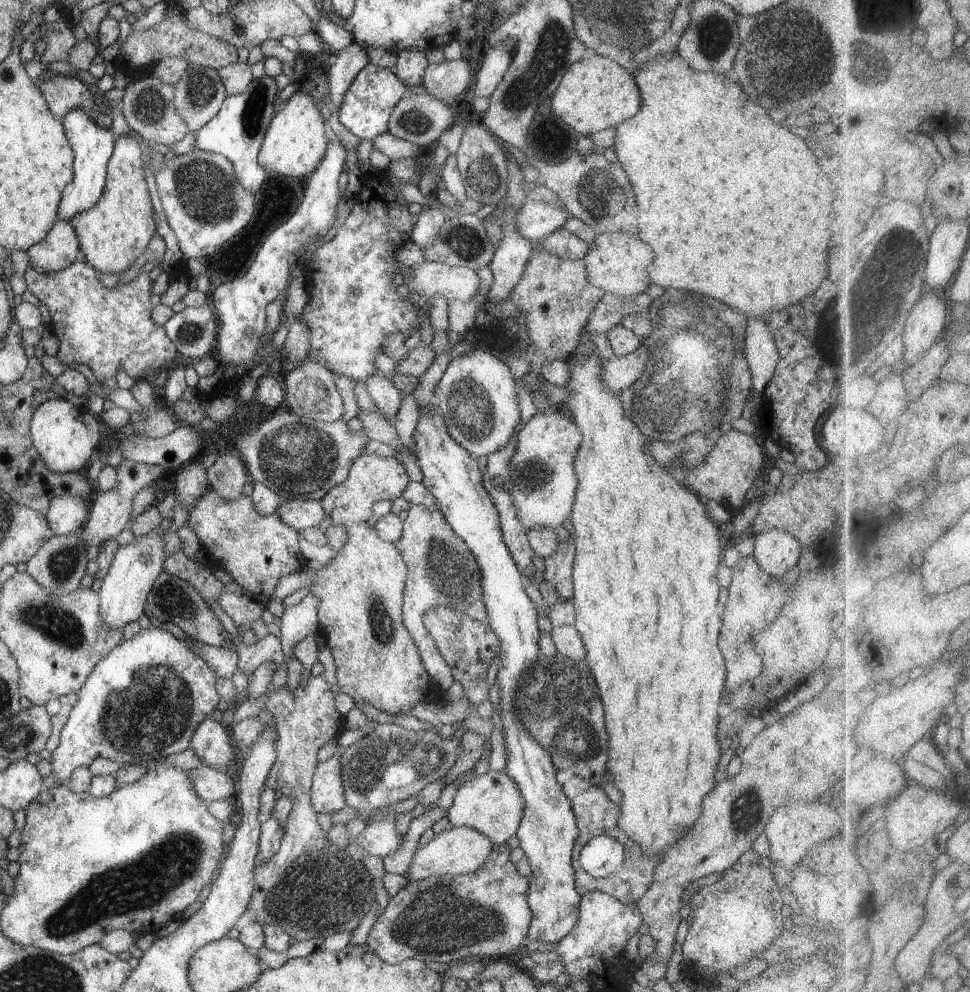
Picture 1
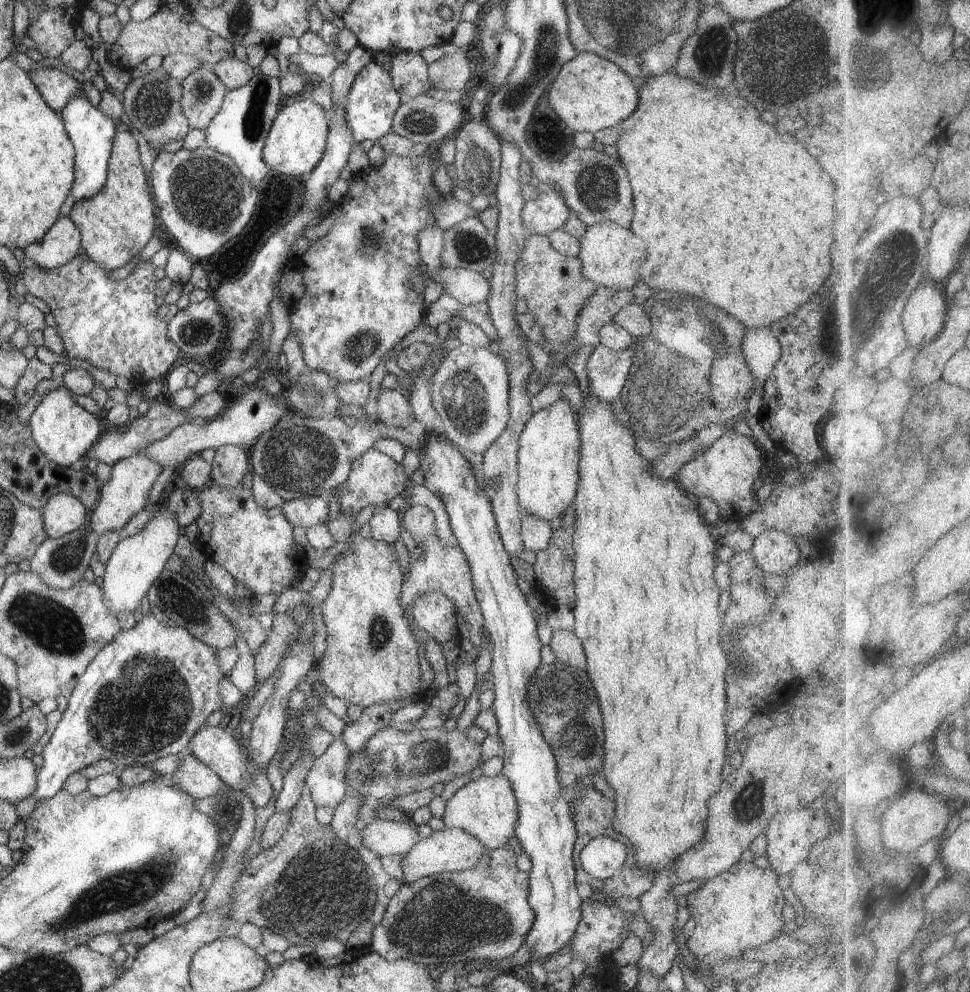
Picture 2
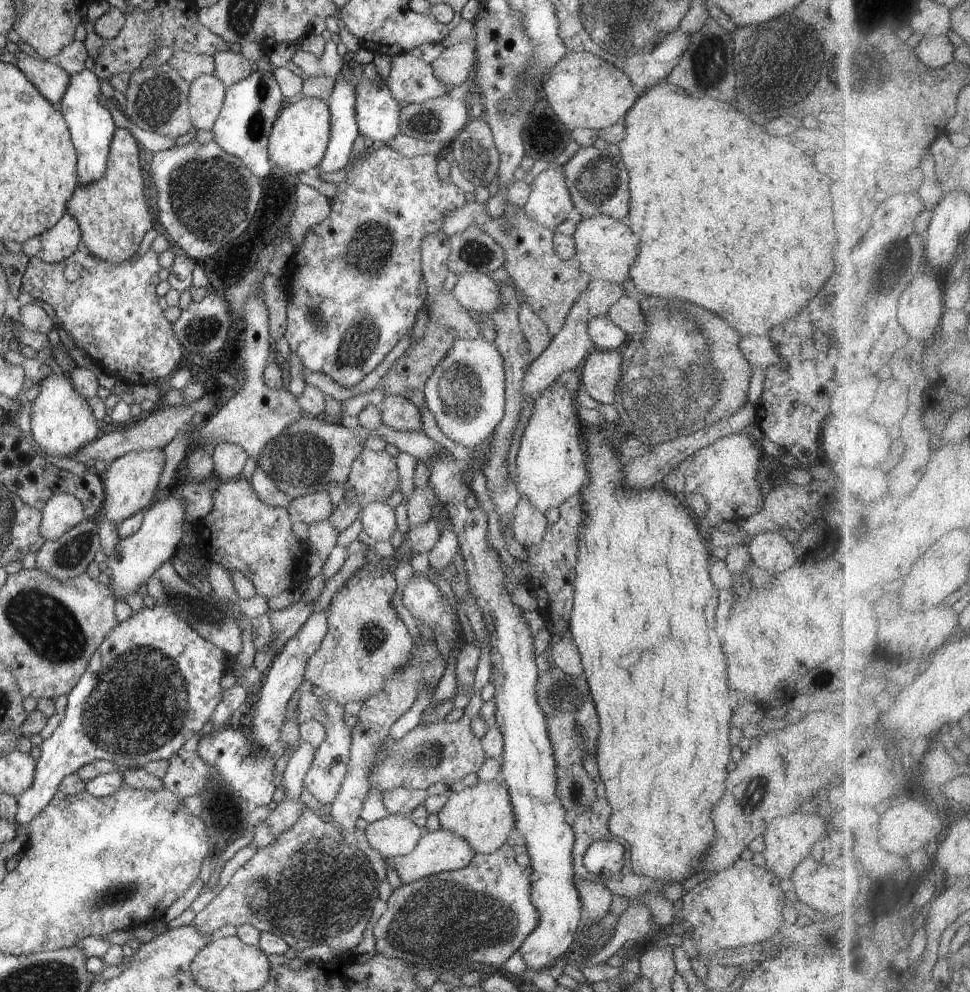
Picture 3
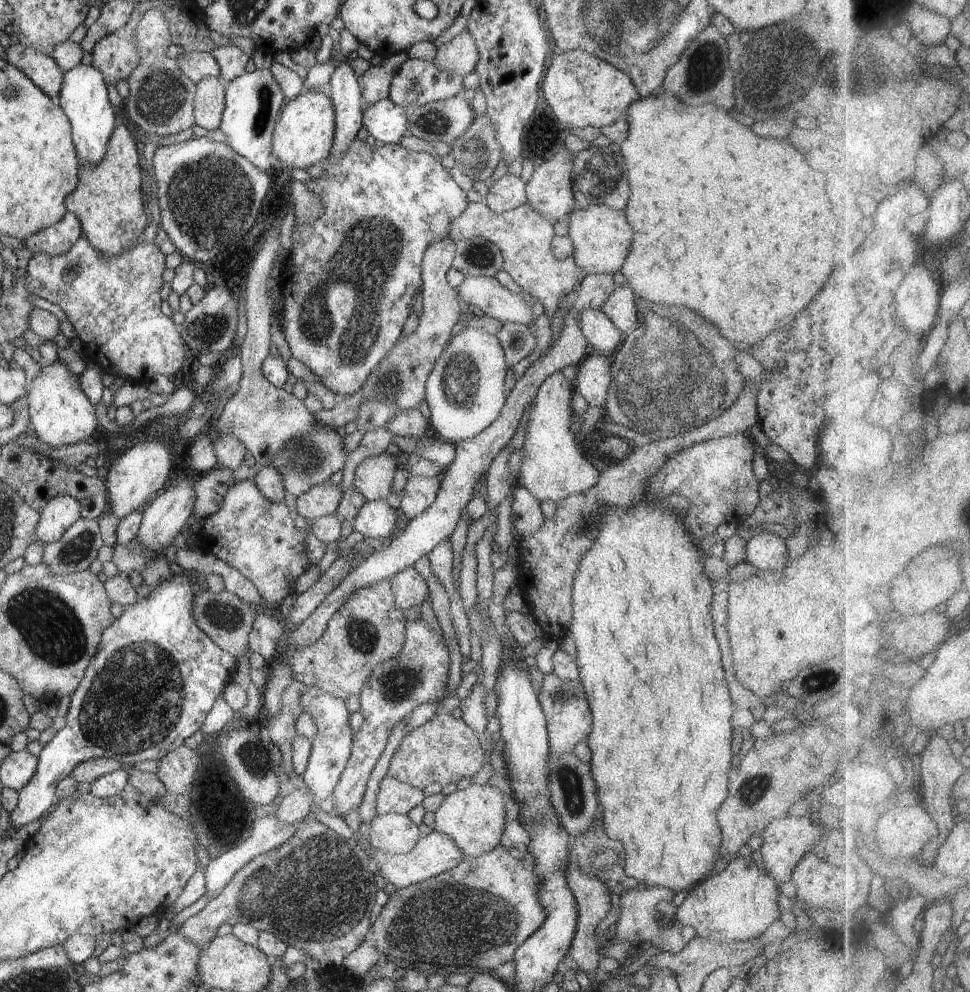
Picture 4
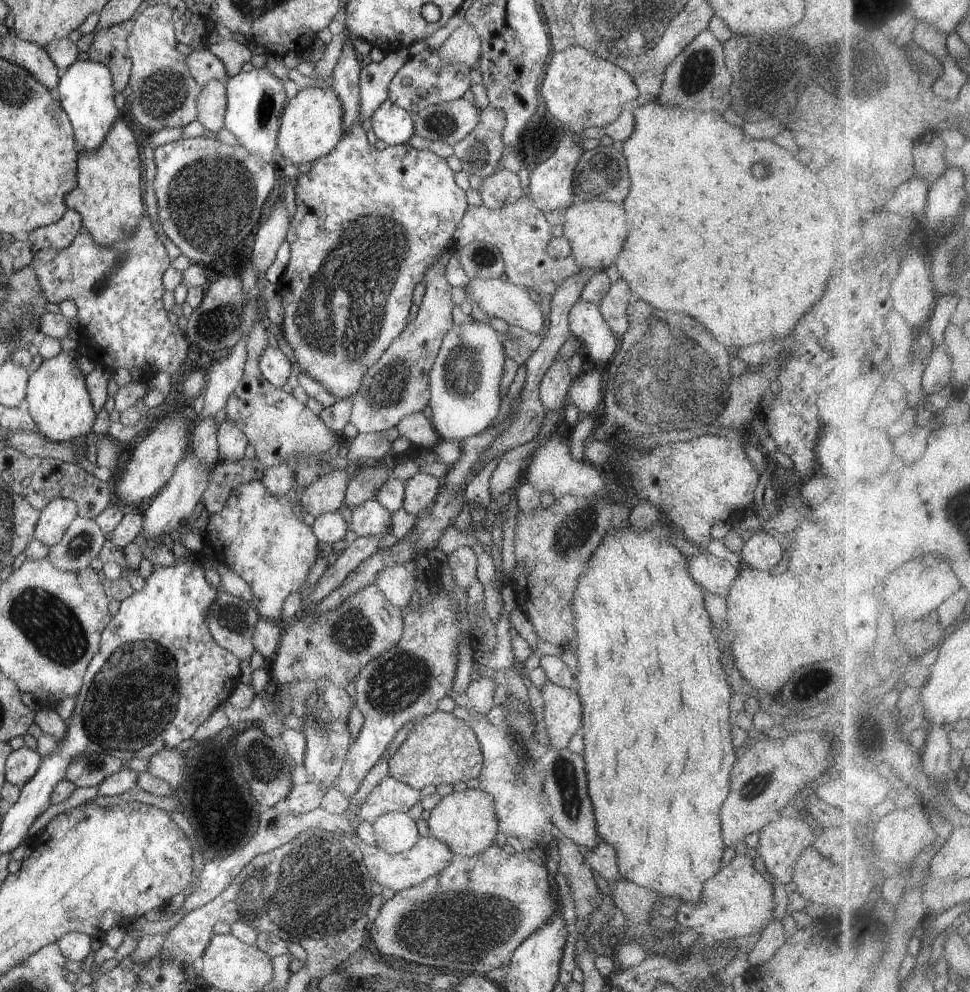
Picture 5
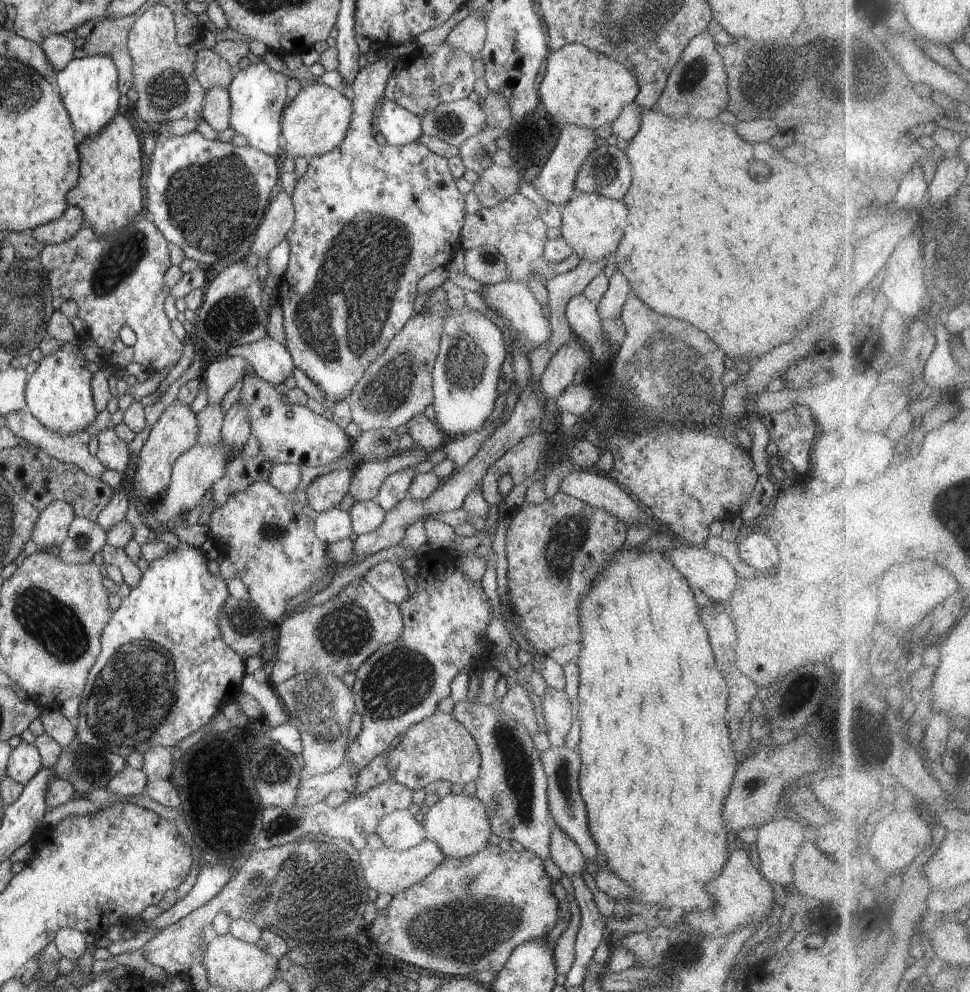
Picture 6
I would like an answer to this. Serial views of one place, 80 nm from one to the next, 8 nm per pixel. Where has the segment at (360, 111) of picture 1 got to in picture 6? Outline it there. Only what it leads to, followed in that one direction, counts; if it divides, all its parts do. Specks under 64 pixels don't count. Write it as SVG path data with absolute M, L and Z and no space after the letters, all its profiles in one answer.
M392 101L383 102L381 115L374 120L389 145L404 146L423 134L420 116Z

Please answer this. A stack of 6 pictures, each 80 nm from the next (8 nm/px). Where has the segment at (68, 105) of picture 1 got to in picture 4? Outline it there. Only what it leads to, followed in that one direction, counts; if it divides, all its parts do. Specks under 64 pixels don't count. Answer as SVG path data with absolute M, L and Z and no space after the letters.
M16 40L8 50L5 49L5 53L6 61L21 69L52 100L58 101L64 72L50 55L42 54Z

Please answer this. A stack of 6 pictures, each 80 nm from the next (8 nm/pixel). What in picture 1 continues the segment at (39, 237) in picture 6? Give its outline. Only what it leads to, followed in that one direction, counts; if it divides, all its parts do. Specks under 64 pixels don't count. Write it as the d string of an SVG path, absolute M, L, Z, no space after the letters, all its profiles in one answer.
M58 219L46 238L31 246L27 253L32 268L57 273L75 263L78 250L79 240L71 221Z

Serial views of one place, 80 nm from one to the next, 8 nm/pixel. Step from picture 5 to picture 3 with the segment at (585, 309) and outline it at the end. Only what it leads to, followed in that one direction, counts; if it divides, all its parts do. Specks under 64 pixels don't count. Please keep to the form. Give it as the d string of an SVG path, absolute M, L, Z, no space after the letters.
M607 316L589 320L588 334L597 348L605 351L622 350L630 338L624 330L618 328Z

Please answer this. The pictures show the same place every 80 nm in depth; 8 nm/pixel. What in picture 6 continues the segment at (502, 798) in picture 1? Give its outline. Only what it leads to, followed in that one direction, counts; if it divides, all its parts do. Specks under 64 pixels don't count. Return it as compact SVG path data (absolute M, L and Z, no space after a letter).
M450 793L433 804L423 819L426 838L436 842L448 858L461 859L462 857L478 854L486 848L490 838L491 822L484 803L476 796L467 793Z

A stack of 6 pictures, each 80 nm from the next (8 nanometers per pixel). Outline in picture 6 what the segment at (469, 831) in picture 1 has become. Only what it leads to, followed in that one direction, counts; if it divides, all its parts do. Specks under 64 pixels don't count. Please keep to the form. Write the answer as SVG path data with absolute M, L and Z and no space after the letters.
M428 838L420 844L405 851L395 851L388 847L371 849L368 846L360 850L361 867L364 878L370 888L380 893L398 894L410 888L413 884L424 880L435 868L438 868L446 858L442 849Z

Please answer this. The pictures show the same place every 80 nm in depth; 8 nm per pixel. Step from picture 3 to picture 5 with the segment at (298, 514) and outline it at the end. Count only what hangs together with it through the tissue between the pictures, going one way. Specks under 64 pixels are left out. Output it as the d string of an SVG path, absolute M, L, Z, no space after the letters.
M344 469L330 471L303 490L298 498L299 503L315 518L335 513L344 504L348 483Z

